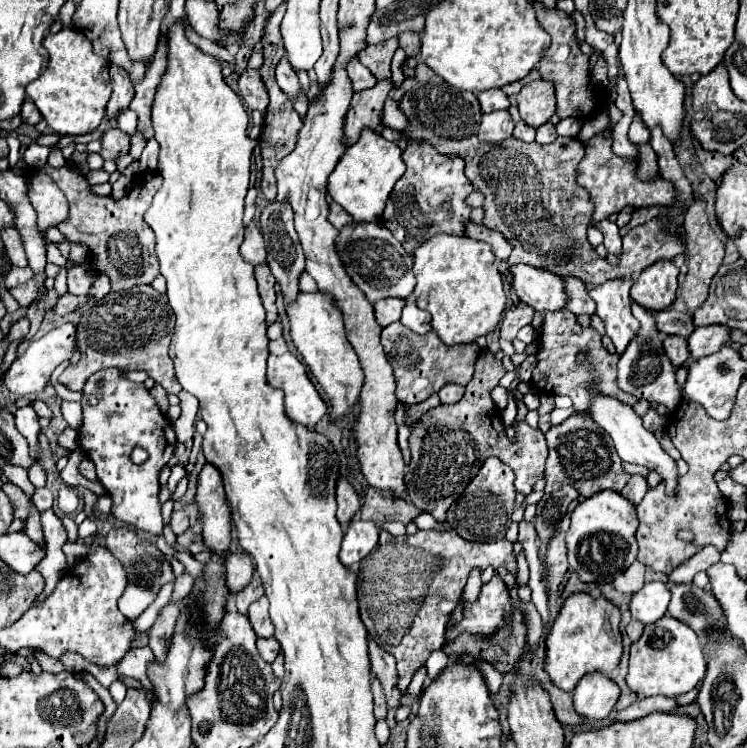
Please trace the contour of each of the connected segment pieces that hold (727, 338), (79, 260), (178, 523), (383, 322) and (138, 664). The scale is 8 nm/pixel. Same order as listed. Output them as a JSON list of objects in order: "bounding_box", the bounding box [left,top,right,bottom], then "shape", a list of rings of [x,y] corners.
[{"bounding_box":[687,324,731,358],"shape":[[[711,324],[711,326],[701,326],[695,328],[695,332],[687,338],[691,358],[701,358],[715,354],[715,350],[721,350],[725,344],[731,342],[731,330],[721,324]]]},{"bounding_box":[69,244,89,264],"shape":[[[71,244],[71,254],[69,254],[69,262],[75,262],[75,264],[85,264],[89,258],[89,250],[81,244]]]},{"bounding_box":[171,510,189,536],"shape":[[[179,510],[179,512],[173,512],[173,518],[171,518],[171,528],[173,528],[173,532],[179,536],[179,534],[183,534],[187,528],[189,528],[189,516],[183,512],[183,510]]]},{"bounding_box":[375,298,405,328],"shape":[[[385,298],[375,302],[375,320],[381,328],[397,322],[401,318],[401,308],[405,306],[405,300],[399,298]]]},{"bounding_box":[117,648,153,690],"shape":[[[135,648],[135,650],[129,650],[123,658],[123,662],[117,666],[117,672],[119,676],[135,676],[137,680],[143,682],[143,686],[147,690],[153,690],[153,684],[147,676],[147,664],[153,662],[153,652],[151,648]]]}]

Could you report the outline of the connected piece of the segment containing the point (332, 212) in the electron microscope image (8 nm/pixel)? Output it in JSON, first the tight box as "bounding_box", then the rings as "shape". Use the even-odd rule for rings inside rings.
{"bounding_box":[329,202,351,228],"shape":[[[331,202],[329,204],[329,222],[335,226],[335,228],[343,228],[345,224],[351,224],[351,216],[343,210],[343,206],[339,206],[337,202]]]}

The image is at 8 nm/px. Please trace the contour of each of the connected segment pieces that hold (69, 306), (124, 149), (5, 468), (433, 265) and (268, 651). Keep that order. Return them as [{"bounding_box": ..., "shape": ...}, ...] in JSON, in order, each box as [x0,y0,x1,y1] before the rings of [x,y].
[{"bounding_box":[55,294,79,316],"shape":[[[65,294],[65,296],[59,298],[59,302],[57,302],[57,306],[55,306],[55,312],[57,312],[59,316],[63,316],[63,314],[75,312],[77,308],[79,308],[79,298],[73,296],[73,294]]]},{"bounding_box":[101,128,129,160],"shape":[[[109,128],[101,138],[101,156],[103,160],[115,160],[129,152],[129,136],[123,134],[119,128]]]},{"bounding_box":[1,464,35,500],"shape":[[[3,464],[3,466],[1,466],[1,472],[5,474],[5,478],[7,478],[7,480],[11,480],[11,482],[19,484],[19,486],[25,490],[25,494],[29,496],[29,500],[33,500],[35,486],[29,482],[29,478],[27,478],[27,470],[25,470],[25,468],[15,466],[15,464]]]},{"bounding_box":[413,234,507,344],"shape":[[[439,234],[415,248],[413,260],[417,278],[413,296],[417,306],[433,316],[431,326],[445,344],[467,344],[495,330],[507,298],[497,270],[497,258],[489,244],[467,236]]]},{"bounding_box":[257,636,279,662],"shape":[[[271,636],[271,638],[257,638],[257,648],[259,648],[259,654],[265,662],[273,662],[275,656],[279,654],[279,642]]]}]

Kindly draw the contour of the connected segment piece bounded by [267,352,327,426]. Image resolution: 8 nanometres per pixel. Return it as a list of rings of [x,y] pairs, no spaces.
[[[285,352],[283,356],[269,356],[267,382],[273,388],[283,388],[285,414],[289,420],[309,426],[317,424],[327,412],[327,406],[307,376],[303,362],[295,354]]]

